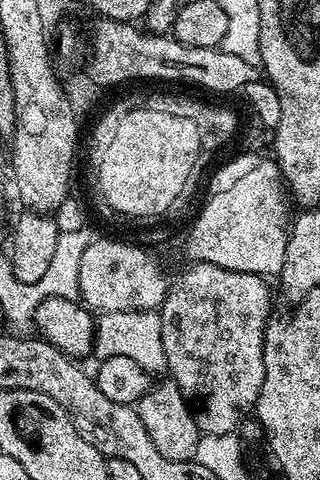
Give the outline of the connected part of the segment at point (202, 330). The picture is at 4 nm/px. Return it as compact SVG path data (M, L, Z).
M194 262L189 266L190 270L181 279L174 281L169 288L169 295L159 307L161 316L161 327L163 328L163 352L167 356L167 370L171 375L172 381L177 383L185 395L186 402L189 403L197 426L202 434L231 434L240 427L254 413L257 405L257 397L263 388L263 348L265 347L265 328L271 321L269 309L273 306L273 298L269 295L269 286L264 277L260 274L251 272L231 271L229 268L219 267L217 264Z

